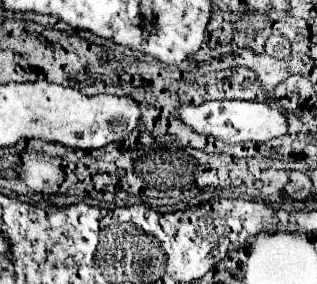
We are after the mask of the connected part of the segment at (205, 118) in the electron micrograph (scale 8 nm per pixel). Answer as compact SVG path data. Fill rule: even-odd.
M207 101L203 105L181 105L173 115L199 135L211 135L223 143L263 143L281 137L287 131L287 121L281 109L263 101Z

